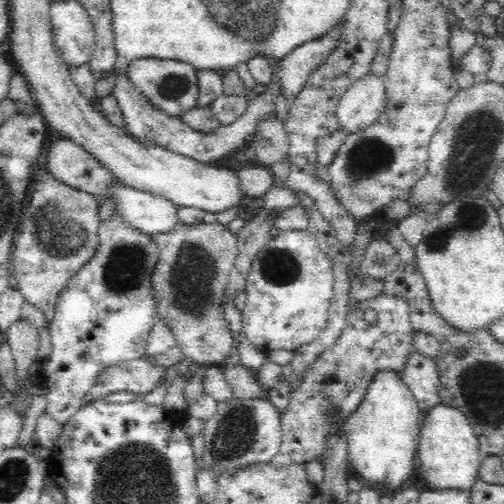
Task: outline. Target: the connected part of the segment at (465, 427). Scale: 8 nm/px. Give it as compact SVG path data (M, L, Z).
M436 404L423 413L417 434L416 458L420 462L419 473L430 486L438 490L467 492L477 480L481 458L476 435L456 408Z

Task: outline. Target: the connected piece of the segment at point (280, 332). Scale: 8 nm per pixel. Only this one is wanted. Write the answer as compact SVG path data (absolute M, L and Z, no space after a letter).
M280 230L275 238L269 237L252 256L250 270L245 278L244 307L240 311L240 320L246 339L266 353L280 348L294 349L299 344L314 340L327 322L333 285L332 260L319 249L315 236L307 230Z

